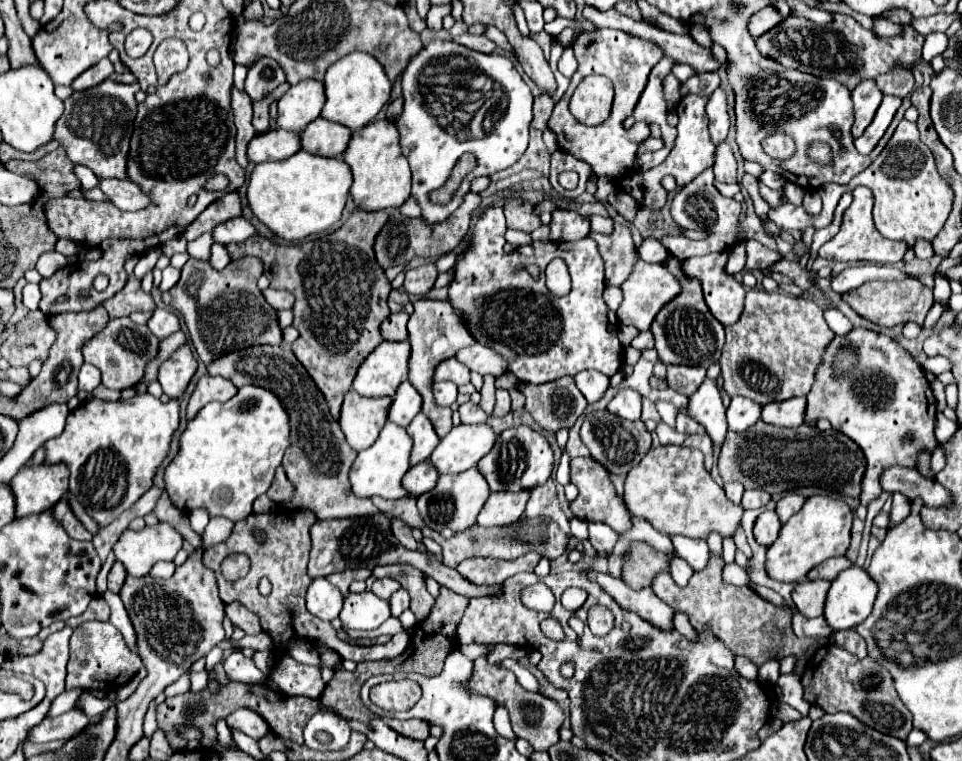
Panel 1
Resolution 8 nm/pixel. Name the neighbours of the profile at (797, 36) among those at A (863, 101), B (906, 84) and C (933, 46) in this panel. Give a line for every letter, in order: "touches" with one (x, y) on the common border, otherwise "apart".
A: touches (861, 81)
B: touches (891, 67)
C: touches (922, 47)

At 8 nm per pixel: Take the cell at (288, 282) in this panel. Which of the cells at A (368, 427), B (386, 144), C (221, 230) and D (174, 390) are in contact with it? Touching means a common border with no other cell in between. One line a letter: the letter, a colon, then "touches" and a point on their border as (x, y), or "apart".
A: touches (341, 404)
B: touches (372, 210)
C: touches (242, 241)
D: apart

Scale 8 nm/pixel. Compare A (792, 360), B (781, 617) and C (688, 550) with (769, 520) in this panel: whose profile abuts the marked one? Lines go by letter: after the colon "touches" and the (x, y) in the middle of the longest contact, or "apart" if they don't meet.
A: apart
B: apart
C: apart

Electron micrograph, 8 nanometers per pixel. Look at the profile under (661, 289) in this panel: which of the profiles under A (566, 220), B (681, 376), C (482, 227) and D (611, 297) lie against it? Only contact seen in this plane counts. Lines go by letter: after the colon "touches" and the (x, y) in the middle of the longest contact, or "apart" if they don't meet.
A: apart
B: apart
C: touches (618, 318)
D: touches (621, 300)

